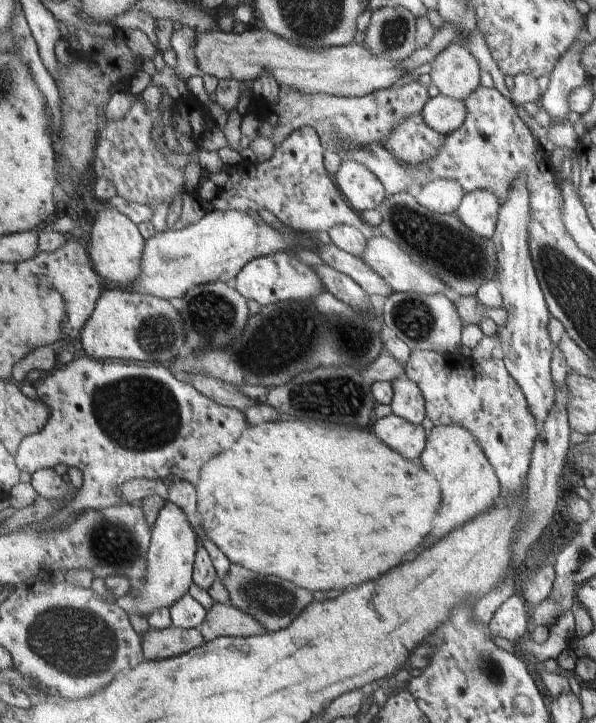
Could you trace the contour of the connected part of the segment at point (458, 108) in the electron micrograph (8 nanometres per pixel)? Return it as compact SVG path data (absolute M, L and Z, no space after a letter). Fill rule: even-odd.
M440 93L426 103L422 116L436 132L451 135L466 123L466 104Z

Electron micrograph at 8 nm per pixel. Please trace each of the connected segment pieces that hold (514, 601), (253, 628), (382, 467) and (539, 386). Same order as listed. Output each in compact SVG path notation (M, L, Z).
M520 593L512 595L492 617L489 623L493 636L499 636L515 642L528 637L527 625L531 614L527 612L525 601Z
M216 603L209 611L209 618L203 622L199 630L207 642L222 637L249 638L269 632L253 616L229 603Z
M290 418L286 422L265 422L250 426L247 431L231 446L222 451L207 464L208 473L203 474L196 486L198 492L198 512L202 518L202 530L206 536L226 554L229 561L239 564L245 569L268 578L284 579L297 586L309 590L345 590L351 586L361 586L367 580L373 580L393 566L399 566L403 558L413 552L421 542L425 542L434 530L434 521L442 510L442 486L434 473L429 473L422 468L421 460L409 461L400 456L389 445L382 442L372 430L362 427L335 425L326 422L303 422Z
M518 177L508 198L501 206L497 231L492 239L498 252L498 276L504 308L508 311L506 325L498 328L500 332L500 354L506 362L507 369L526 394L530 412L542 425L556 406L558 382L551 376L553 350L559 347L553 342L548 330L552 313L548 308L542 284L538 278L538 270L530 250L530 188L528 177Z

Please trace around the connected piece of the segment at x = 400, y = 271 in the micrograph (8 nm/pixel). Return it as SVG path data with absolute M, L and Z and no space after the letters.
M384 235L368 240L368 246L362 260L377 271L378 274L399 293L435 295L444 293L451 287L435 272L425 269L419 262L413 260L412 256L409 255L405 249L401 248L401 245Z

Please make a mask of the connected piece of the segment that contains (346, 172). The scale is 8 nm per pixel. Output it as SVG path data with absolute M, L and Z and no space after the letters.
M354 159L345 160L340 172L333 177L342 194L349 200L350 206L359 213L365 210L376 210L388 198L383 182L365 164Z

